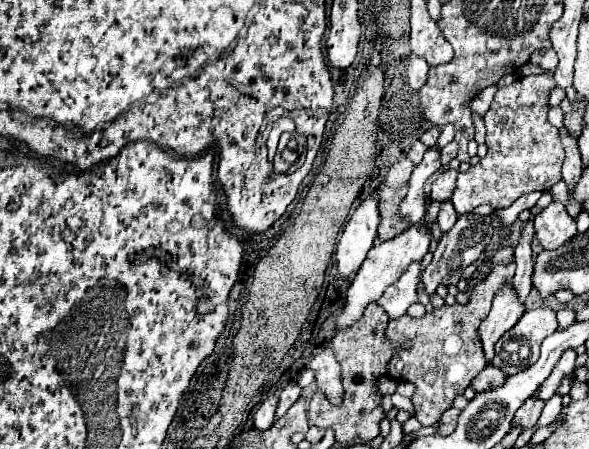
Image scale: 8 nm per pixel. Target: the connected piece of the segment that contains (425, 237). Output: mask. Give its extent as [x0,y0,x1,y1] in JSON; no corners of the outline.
[336,226,430,330]

